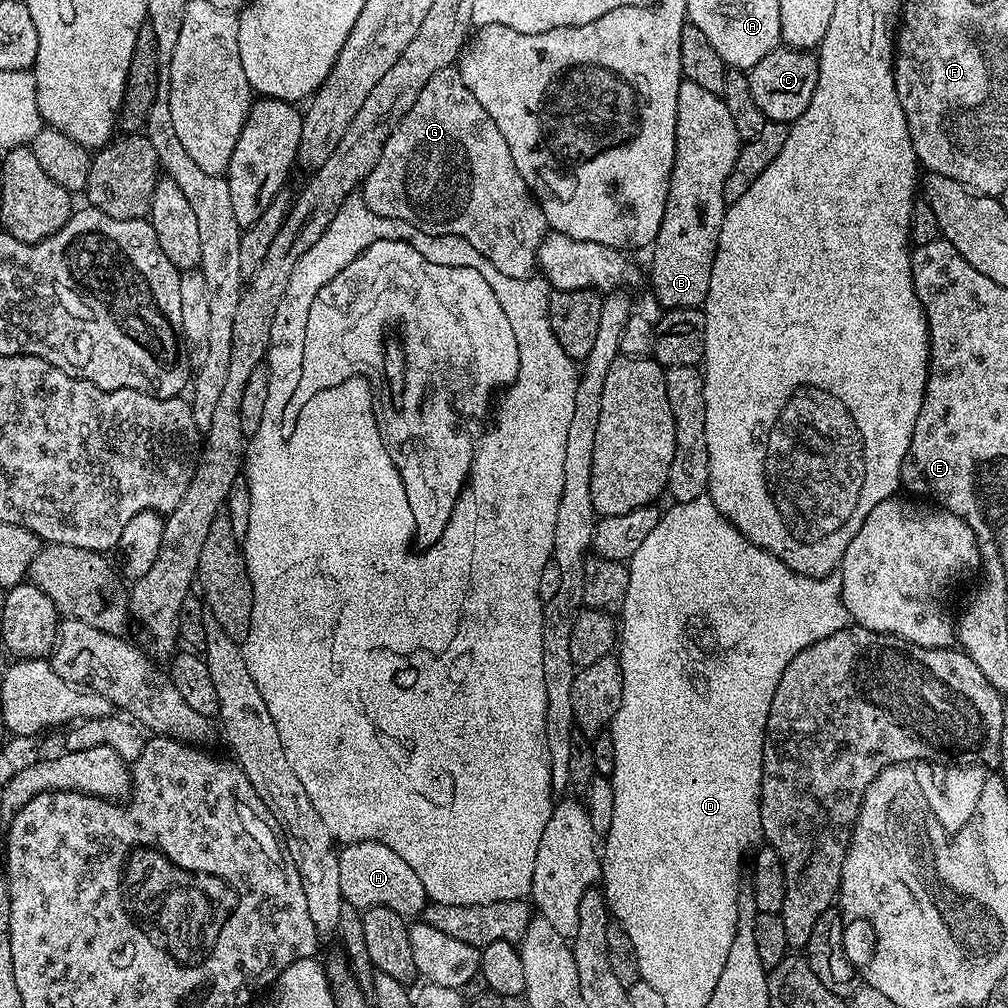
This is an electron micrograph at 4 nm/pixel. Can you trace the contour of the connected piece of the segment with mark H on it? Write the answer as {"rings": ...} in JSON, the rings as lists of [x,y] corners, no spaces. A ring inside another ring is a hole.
{"rings":[[[354,840],[345,843],[339,854],[338,883],[342,886],[345,904],[359,910],[389,908],[405,918],[416,918],[423,913],[424,905],[429,903],[424,883],[390,846],[377,840]]]}

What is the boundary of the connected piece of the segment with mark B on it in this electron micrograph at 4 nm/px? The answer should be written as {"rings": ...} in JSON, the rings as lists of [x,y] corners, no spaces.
{"rings":[[[681,79],[676,111],[676,157],[662,226],[652,252],[652,292],[661,309],[700,308],[710,290],[710,270],[724,217],[724,187],[742,147],[733,109],[698,82]]]}

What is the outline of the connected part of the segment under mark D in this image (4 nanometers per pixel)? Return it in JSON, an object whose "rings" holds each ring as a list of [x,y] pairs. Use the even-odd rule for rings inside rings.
{"rings":[[[702,495],[697,500],[691,500],[690,502],[682,502],[681,504],[673,503],[671,507],[672,509],[669,512],[665,511],[661,515],[658,526],[654,526],[654,530],[650,530],[650,534],[646,534],[646,539],[642,541],[642,546],[638,546],[638,550],[634,550],[631,560],[627,561],[630,582],[626,586],[624,604],[620,607],[618,613],[618,659],[620,661],[620,669],[622,670],[622,702],[618,706],[618,710],[614,714],[610,725],[610,735],[614,742],[614,770],[610,777],[612,789],[614,790],[614,818],[610,822],[608,835],[603,837],[602,840],[602,891],[604,893],[604,901],[608,903],[609,913],[615,917],[634,946],[634,954],[639,964],[640,977],[648,985],[656,987],[656,984],[708,984],[708,980],[712,980],[712,984],[718,986],[718,977],[722,975],[722,966],[726,966],[726,954],[730,954],[730,942],[734,942],[734,934],[742,919],[742,913],[740,913],[742,912],[742,906],[738,902],[738,894],[740,893],[740,885],[742,883],[742,877],[740,877],[740,859],[743,858],[744,851],[748,847],[751,849],[757,843],[757,841],[755,842],[756,836],[758,840],[758,837],[761,835],[760,779],[762,778],[762,750],[764,749],[764,731],[766,730],[768,715],[770,714],[770,702],[774,698],[774,690],[778,690],[778,682],[782,678],[786,666],[797,654],[802,650],[806,650],[806,646],[810,646],[814,642],[818,642],[838,630],[849,627],[850,621],[846,606],[842,602],[842,578],[839,571],[831,572],[828,576],[797,576],[796,572],[786,567],[777,556],[770,554],[764,548],[760,548],[754,542],[746,539],[716,509],[714,502],[709,500],[707,495]]]}

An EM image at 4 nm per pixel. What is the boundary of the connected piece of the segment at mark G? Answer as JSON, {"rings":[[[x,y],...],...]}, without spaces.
{"rings":[[[459,67],[443,68],[426,82],[418,102],[410,106],[406,118],[390,134],[374,170],[364,179],[362,191],[368,195],[368,204],[376,212],[388,212],[388,216],[404,216],[404,220],[416,220],[424,228],[436,228],[436,232],[460,232],[468,236],[472,244],[488,248],[488,256],[512,272],[509,278],[524,276],[528,268],[538,268],[540,244],[550,229],[540,203],[532,195],[532,189],[526,186],[502,130],[494,126],[494,118],[482,110],[482,102],[470,94],[466,82],[462,82]]]}

